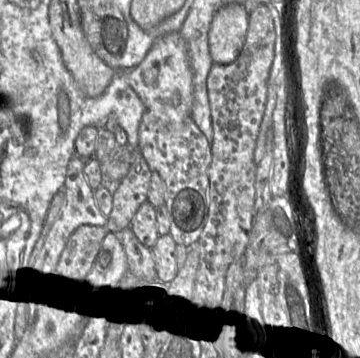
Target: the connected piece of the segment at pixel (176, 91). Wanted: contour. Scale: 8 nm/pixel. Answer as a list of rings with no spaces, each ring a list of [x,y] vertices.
[[[171,32],[157,39],[143,61],[131,70],[121,70],[126,72],[126,81],[139,96],[146,107],[146,111],[153,114],[158,120],[164,123],[181,121],[190,115],[193,103],[192,72],[187,55],[186,44],[179,32]]]

